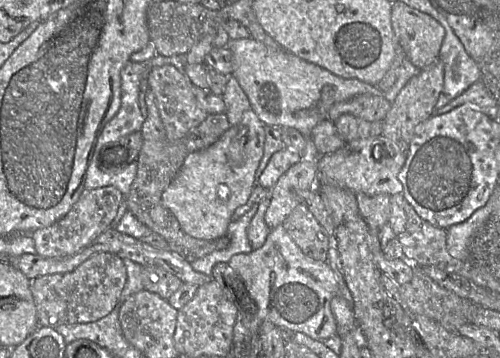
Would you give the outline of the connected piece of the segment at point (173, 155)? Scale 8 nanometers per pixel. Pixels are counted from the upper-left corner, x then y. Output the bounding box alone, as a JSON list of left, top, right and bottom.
[126,89,231,263]

